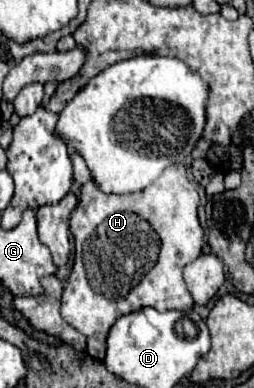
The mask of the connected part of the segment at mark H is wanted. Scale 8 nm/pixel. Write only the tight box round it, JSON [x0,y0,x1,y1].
[61,163,203,359]

